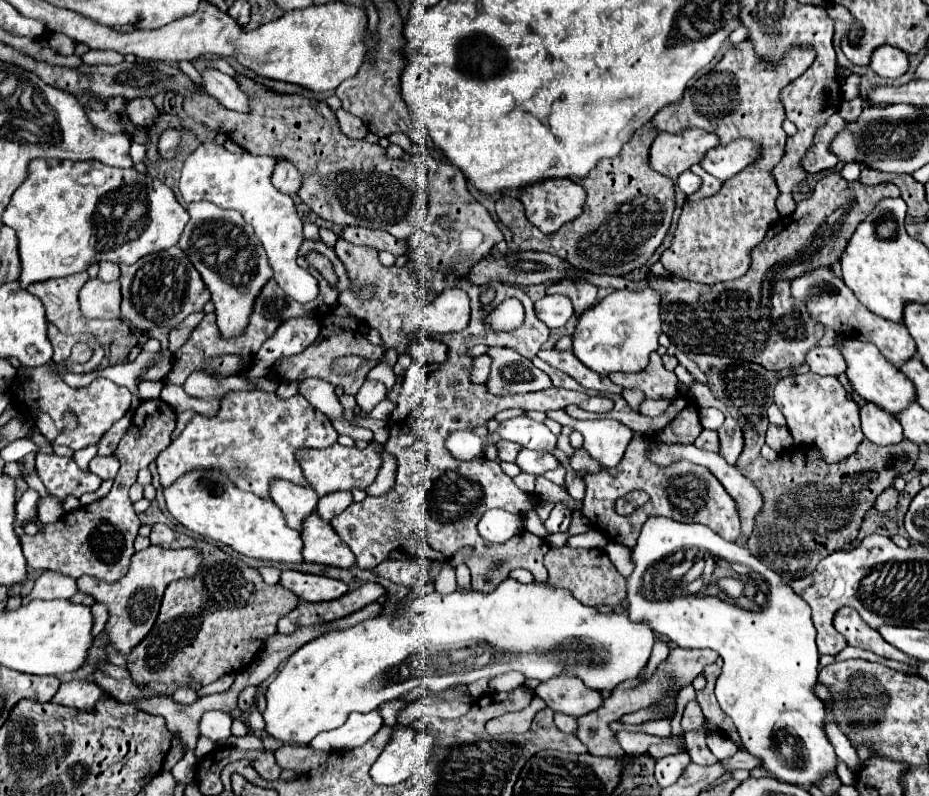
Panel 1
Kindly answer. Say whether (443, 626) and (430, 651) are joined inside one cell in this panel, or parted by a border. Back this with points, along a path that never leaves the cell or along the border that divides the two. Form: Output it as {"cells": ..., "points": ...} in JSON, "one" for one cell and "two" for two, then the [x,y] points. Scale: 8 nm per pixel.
{"cells":"one","points":[[437,639]]}

